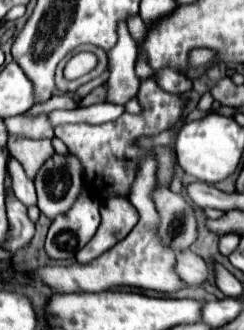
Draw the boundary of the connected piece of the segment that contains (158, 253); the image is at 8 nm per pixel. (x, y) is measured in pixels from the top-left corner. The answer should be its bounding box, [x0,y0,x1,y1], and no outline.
[34,156,184,292]

